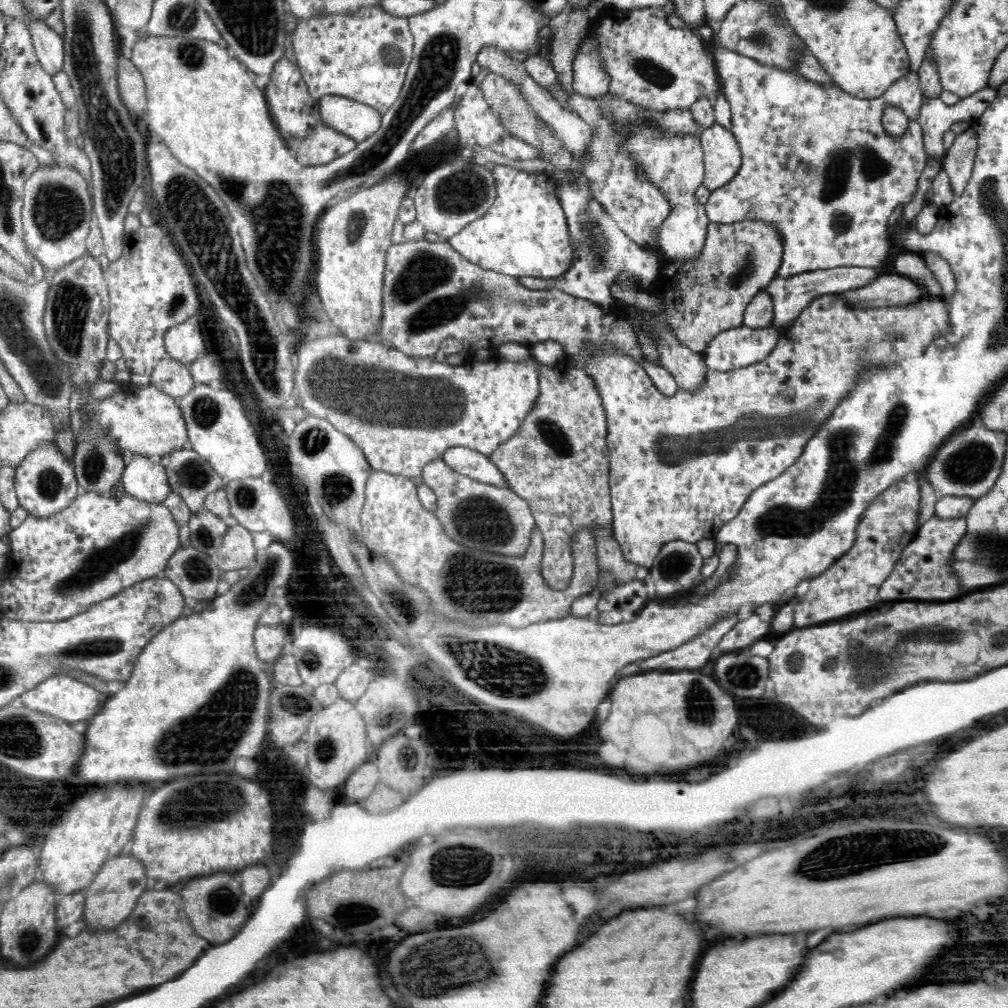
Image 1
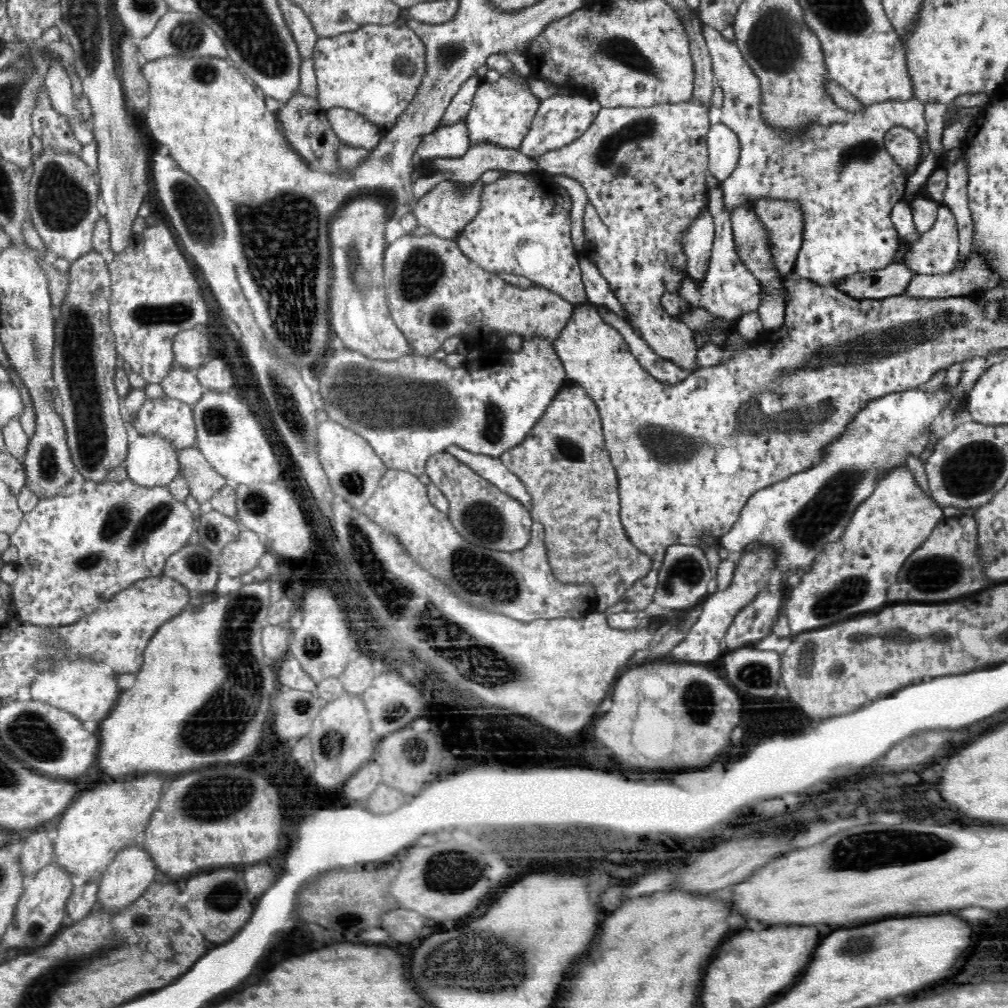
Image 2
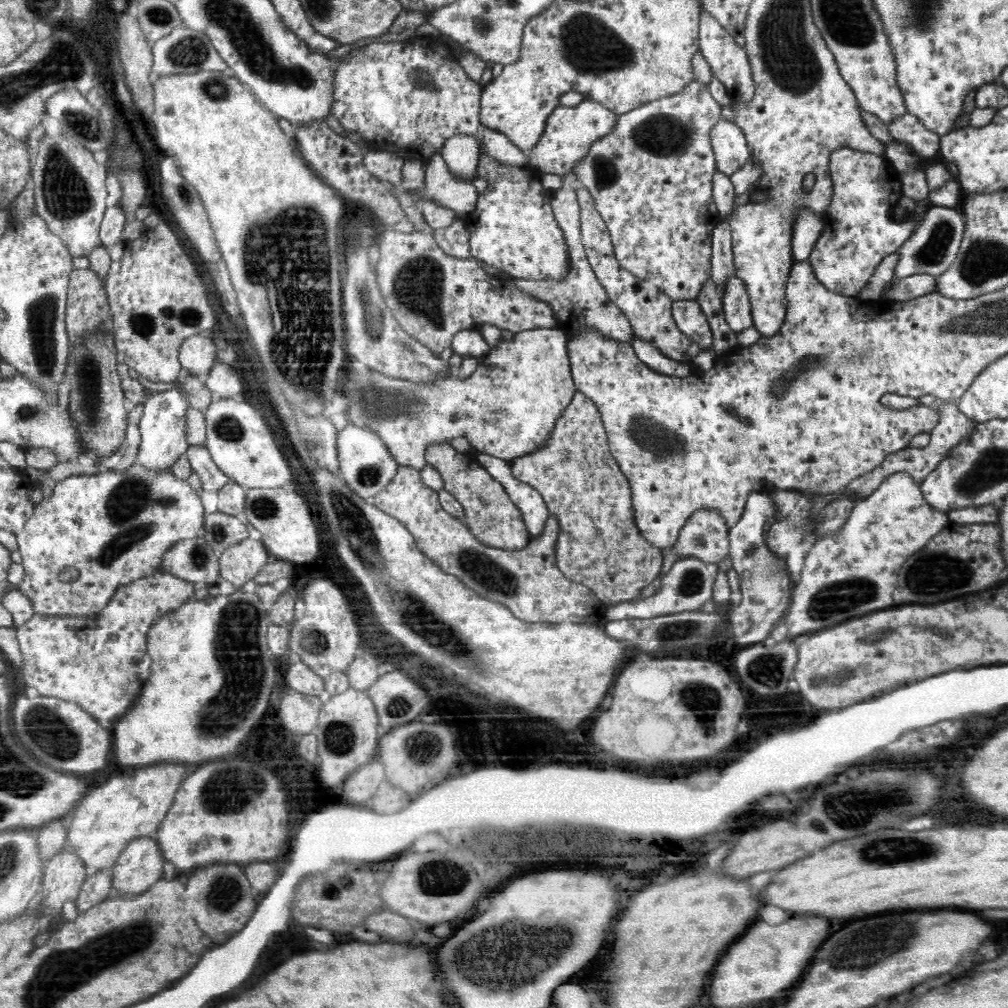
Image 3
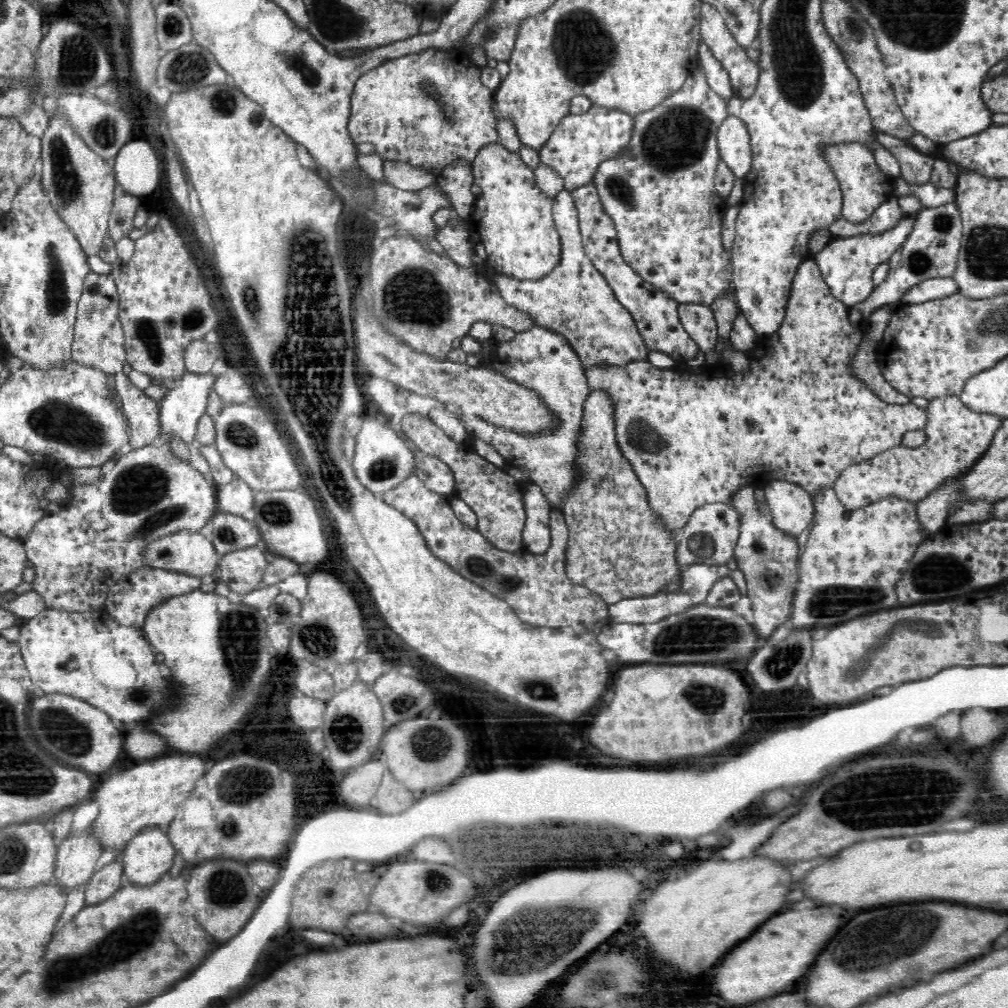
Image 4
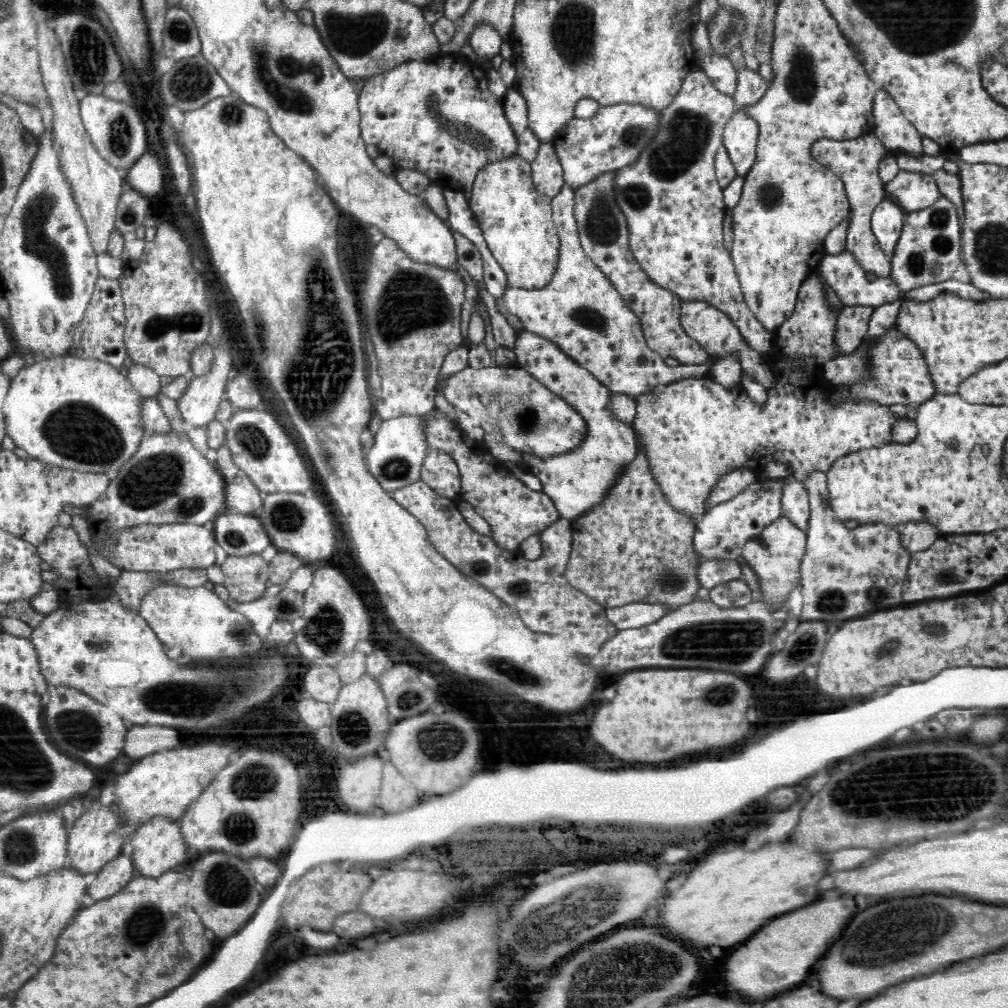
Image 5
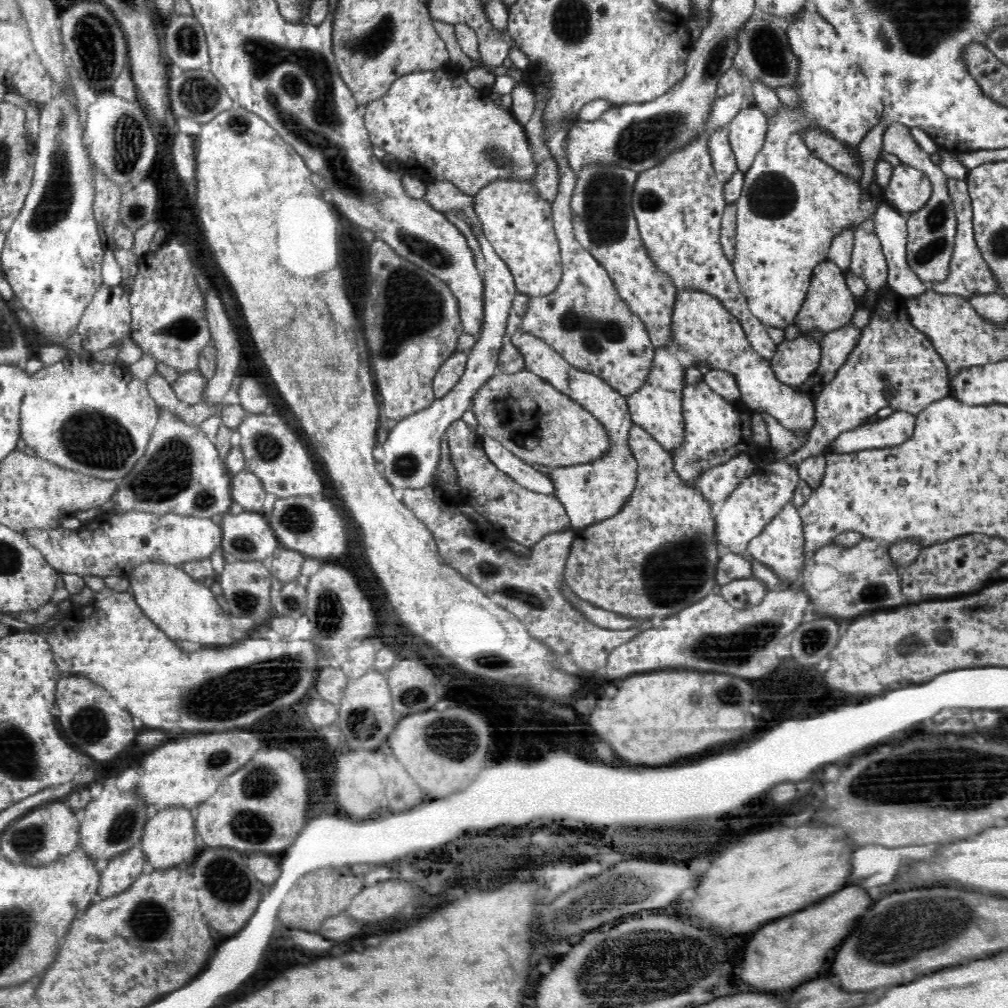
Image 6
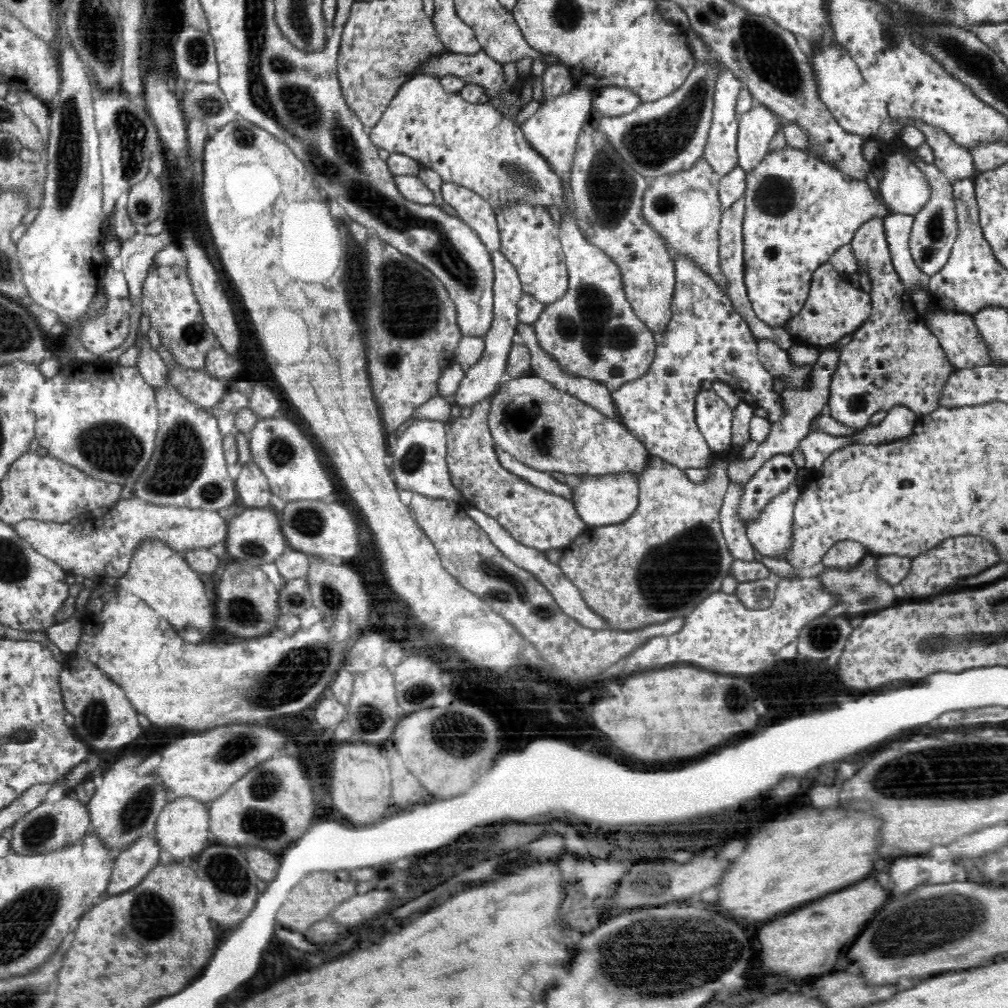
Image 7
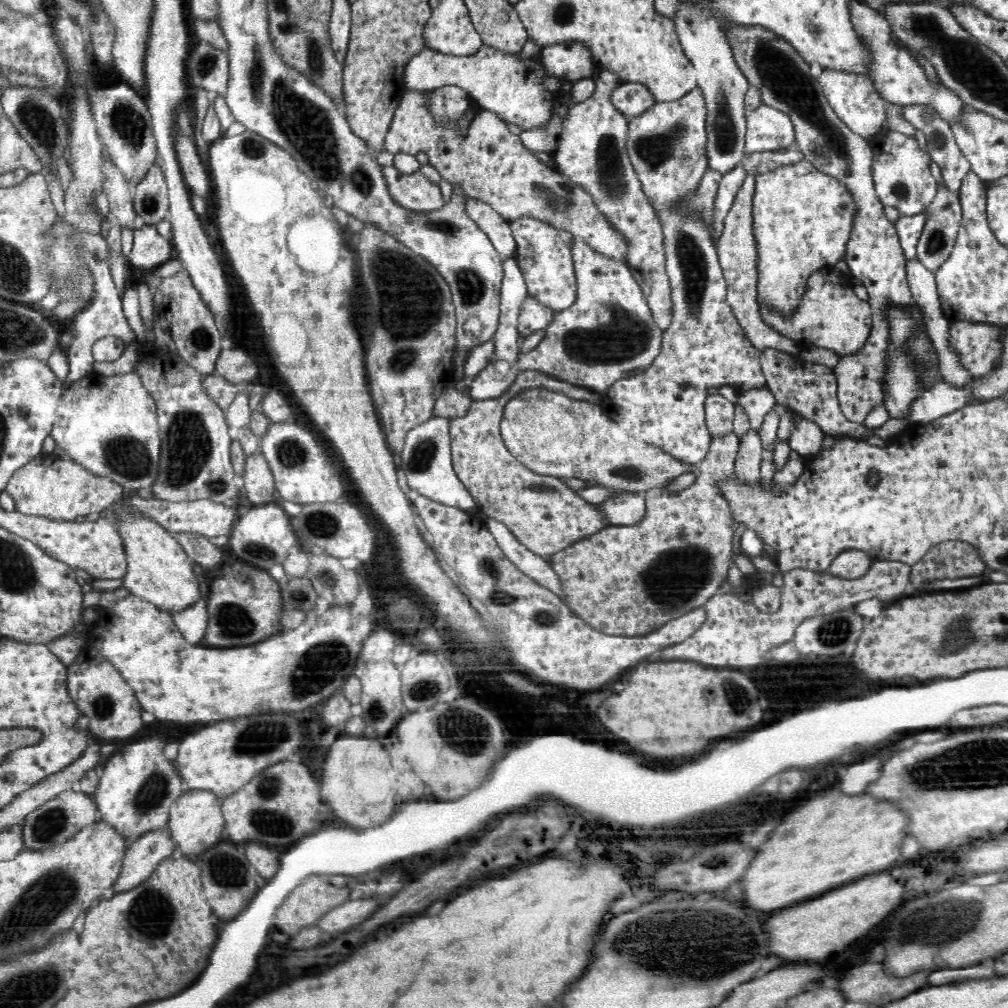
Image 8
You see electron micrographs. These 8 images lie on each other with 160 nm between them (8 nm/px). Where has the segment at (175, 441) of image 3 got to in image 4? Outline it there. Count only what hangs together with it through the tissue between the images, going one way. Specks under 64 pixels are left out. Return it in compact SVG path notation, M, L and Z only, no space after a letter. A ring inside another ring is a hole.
M187 372L182 379L162 397L159 402L158 422L160 422L160 432L156 442L170 444L170 436L179 436L186 444L195 440L197 424L199 418L206 412L207 400L210 389L214 388L216 375L210 373L190 373Z

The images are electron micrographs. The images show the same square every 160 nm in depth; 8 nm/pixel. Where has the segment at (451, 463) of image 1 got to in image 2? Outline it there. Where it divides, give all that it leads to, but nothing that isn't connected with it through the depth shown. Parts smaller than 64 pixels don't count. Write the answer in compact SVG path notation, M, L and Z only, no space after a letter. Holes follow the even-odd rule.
M452 444L446 451L454 456L454 458L457 458L462 464L469 466L476 474L495 484L502 492L508 493L520 501L526 508L530 508L531 496L526 490L526 485L520 480L518 475L510 472L504 466L499 457L468 452L457 444Z

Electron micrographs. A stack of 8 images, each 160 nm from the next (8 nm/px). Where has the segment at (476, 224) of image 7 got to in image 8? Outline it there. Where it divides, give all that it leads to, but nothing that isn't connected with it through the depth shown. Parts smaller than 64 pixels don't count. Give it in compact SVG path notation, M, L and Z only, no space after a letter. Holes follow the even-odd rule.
M467 198L466 211L480 230L488 236L500 258L514 256L516 241L514 241L514 234L510 231L509 220L498 214L489 204L475 198Z

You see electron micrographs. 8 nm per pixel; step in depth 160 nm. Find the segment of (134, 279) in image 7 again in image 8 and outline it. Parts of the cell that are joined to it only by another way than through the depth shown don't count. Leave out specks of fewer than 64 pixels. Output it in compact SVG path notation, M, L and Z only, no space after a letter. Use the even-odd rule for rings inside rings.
M144 225L140 230L134 229L134 244L130 254L126 257L126 262L133 270L147 271L153 270L162 265L168 259L175 256L173 243L170 239L163 238L158 234L155 225Z

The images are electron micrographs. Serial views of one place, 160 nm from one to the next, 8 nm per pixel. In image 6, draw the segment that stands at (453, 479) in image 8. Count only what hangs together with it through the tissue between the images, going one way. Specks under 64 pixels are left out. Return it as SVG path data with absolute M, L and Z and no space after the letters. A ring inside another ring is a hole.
M463 222L468 228L471 228L474 237L478 240L482 254L485 260L484 269L484 322L481 332L477 336L476 344L470 349L467 356L467 363L465 372L456 383L456 386L444 396L444 398L436 398L432 404L425 409L419 410L410 416L401 418L397 424L390 429L386 441L383 443L384 458L378 463L383 477L394 487L403 489L423 489L425 486L435 485L439 486L439 480L436 478L436 471L438 461L440 460L440 447L442 438L447 433L447 428L454 422L461 418L462 414L471 408L472 401L478 389L492 376L498 374L498 357L500 349L502 348L502 337L506 330L506 320L514 297L516 296L517 288L515 285L514 277L508 265L500 258L500 255L494 250L492 243L490 243L484 236L477 230L477 226L471 226L467 222Z

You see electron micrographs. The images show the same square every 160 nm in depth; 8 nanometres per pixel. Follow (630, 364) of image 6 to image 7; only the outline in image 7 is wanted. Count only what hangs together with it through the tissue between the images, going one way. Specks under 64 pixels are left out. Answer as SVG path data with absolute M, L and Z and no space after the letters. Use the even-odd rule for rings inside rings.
M576 85L576 88L572 89L569 94L554 100L546 100L534 116L521 124L526 141L536 152L539 152L539 155L546 159L552 171L562 178L563 186L566 187L568 193L571 190L568 176L573 170L577 139L580 137L587 117L592 112L591 104L594 97L595 94L590 93L585 86ZM559 213L557 223L569 276L568 288L558 301L544 305L543 313L533 325L537 344L552 360L556 360L556 364L560 365L566 374L598 381L611 391L618 390L623 384L642 378L648 373L655 357L658 337L636 316L631 303L627 301L619 266L595 243L588 242L570 213Z

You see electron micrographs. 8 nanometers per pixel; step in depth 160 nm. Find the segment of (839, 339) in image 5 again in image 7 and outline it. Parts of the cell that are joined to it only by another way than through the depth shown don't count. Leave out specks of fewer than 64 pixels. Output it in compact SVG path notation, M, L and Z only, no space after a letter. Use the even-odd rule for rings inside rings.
M836 344L828 345L819 354L818 360L813 364L812 374L807 378L807 385L799 389L784 389L780 395L782 405L784 405L784 414L780 416L778 422L770 424L770 434L764 442L759 443L758 450L747 459L741 461L732 461L728 465L727 473L729 484L745 484L754 476L760 467L773 456L778 454L791 454L792 450L796 449L800 439L806 436L811 430L809 429L811 420L820 413L825 412L829 399L829 390L831 380L836 373L838 362L840 362L840 349L836 349Z

